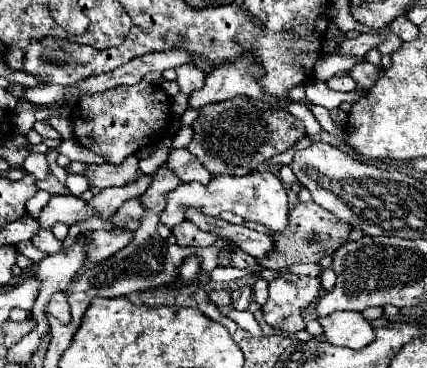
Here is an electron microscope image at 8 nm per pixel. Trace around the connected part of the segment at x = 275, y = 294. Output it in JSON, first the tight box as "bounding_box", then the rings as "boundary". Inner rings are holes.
{"bounding_box":[263,274,321,334],"boundary":[[[283,274],[269,282],[269,300],[263,306],[265,322],[285,334],[305,328],[303,310],[321,296],[321,280],[297,274]]]}

